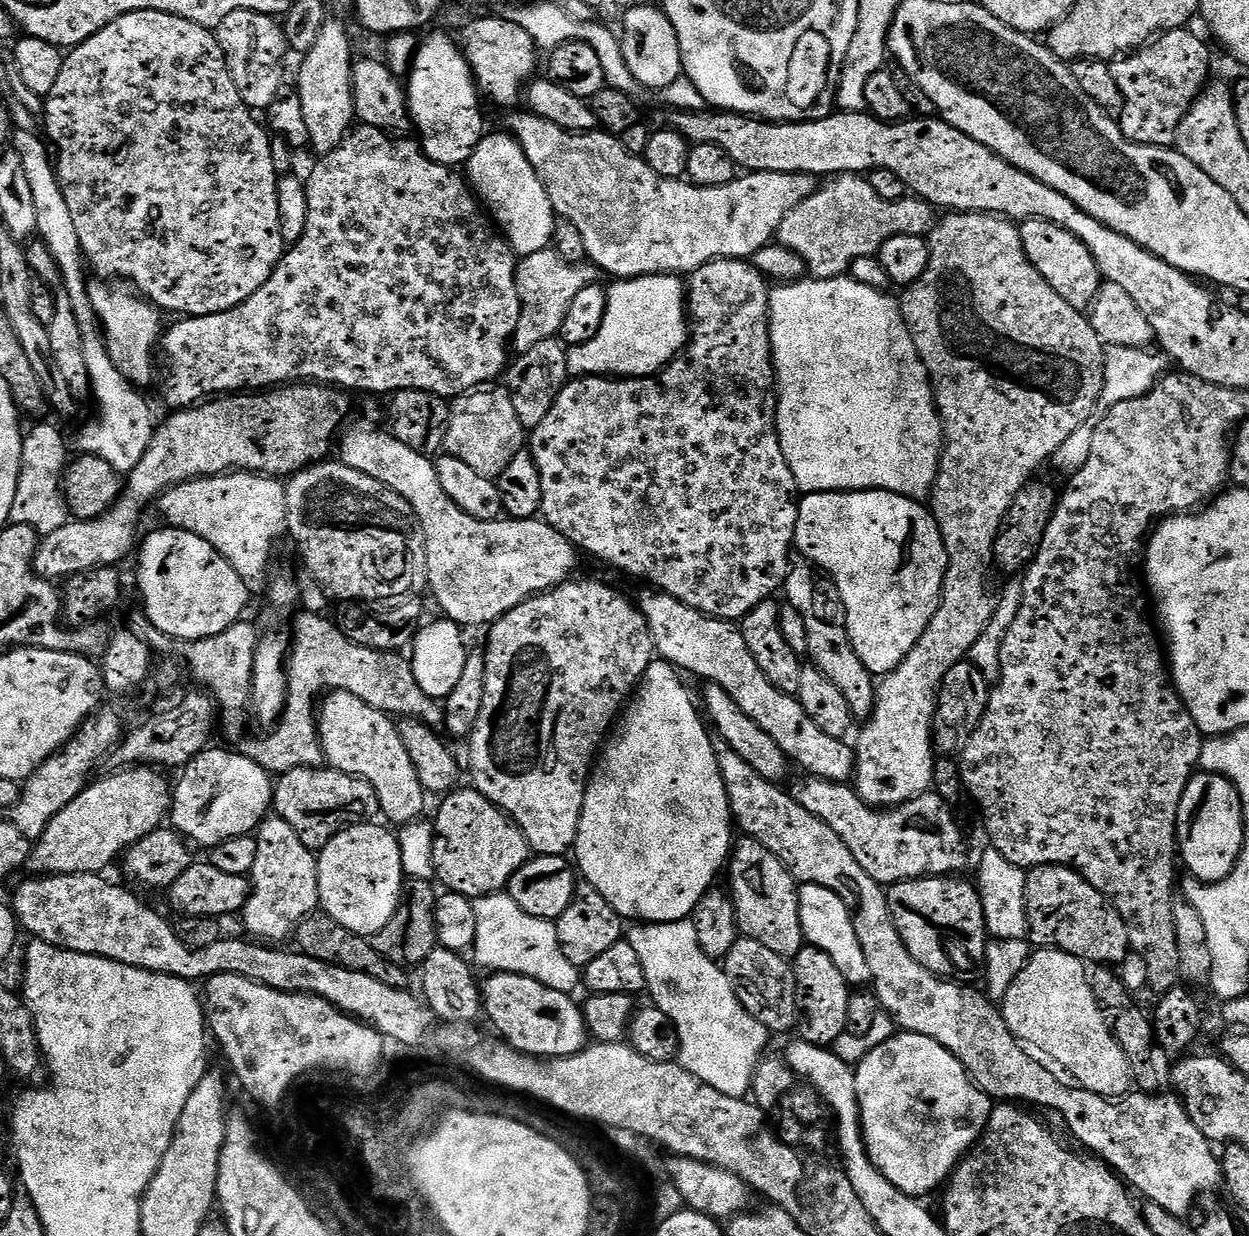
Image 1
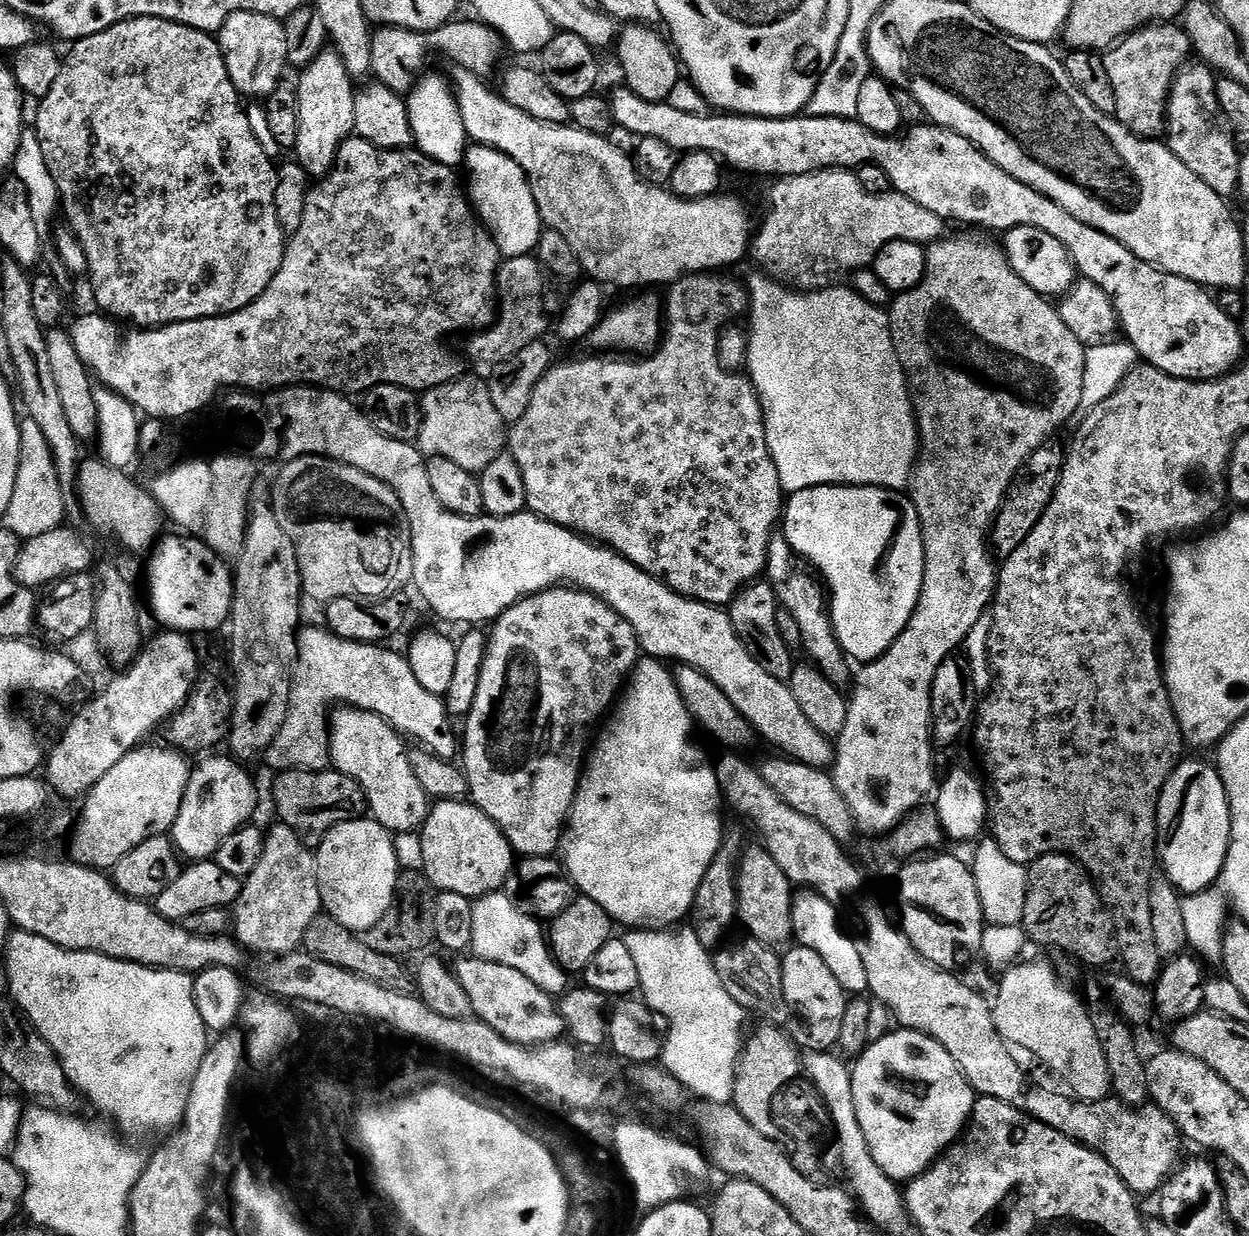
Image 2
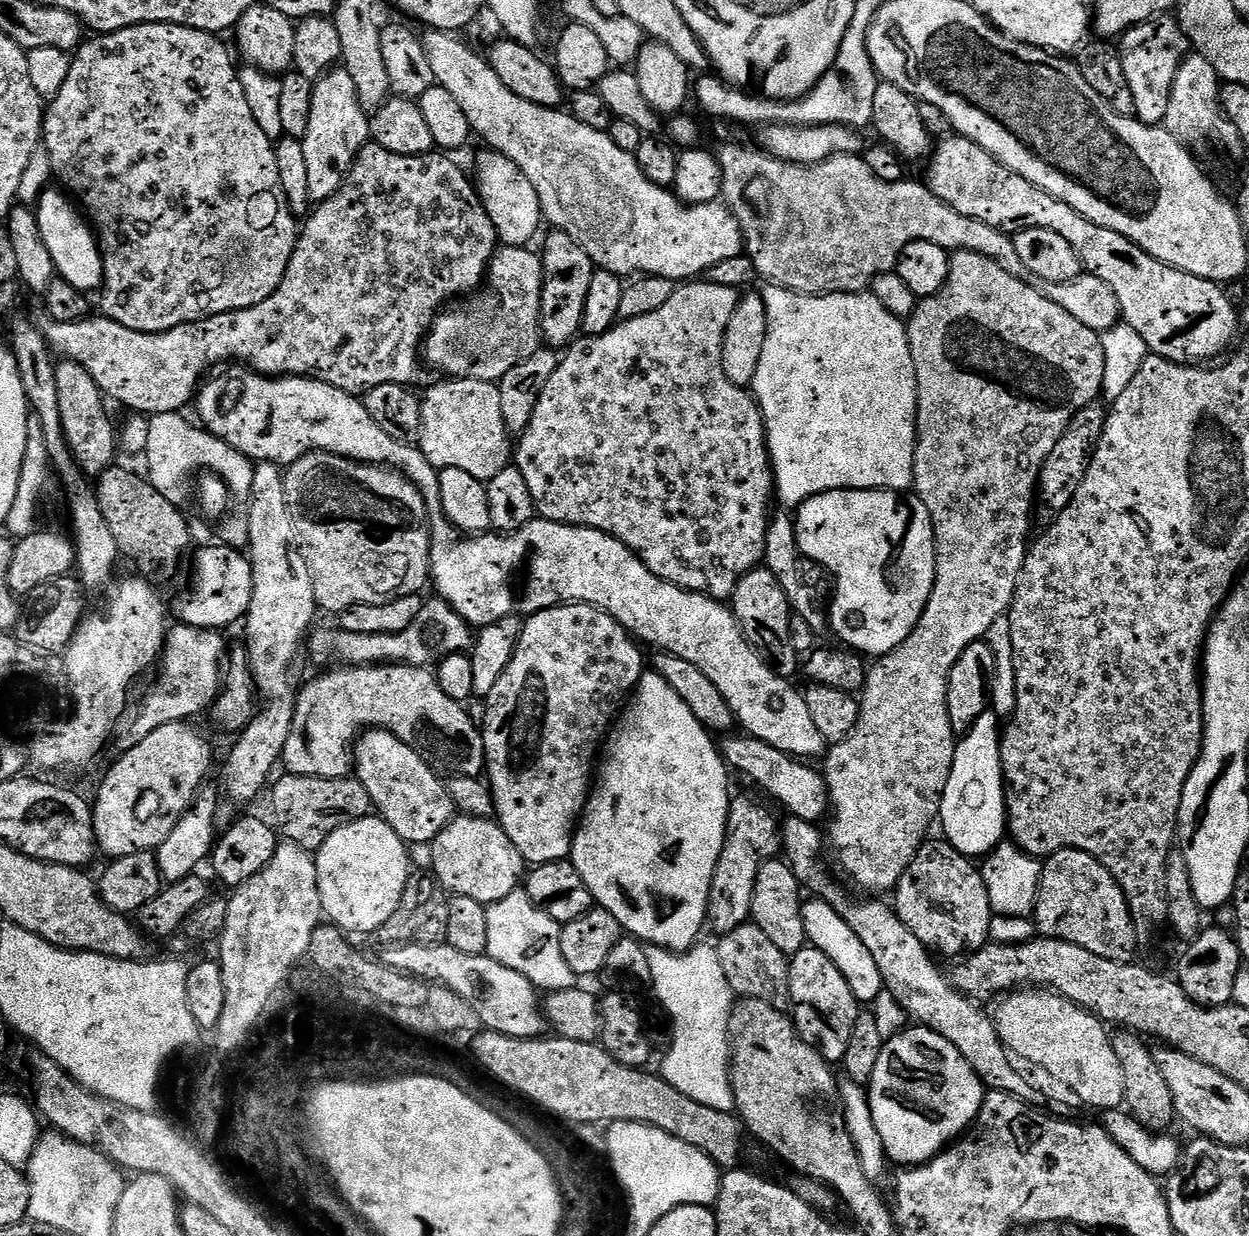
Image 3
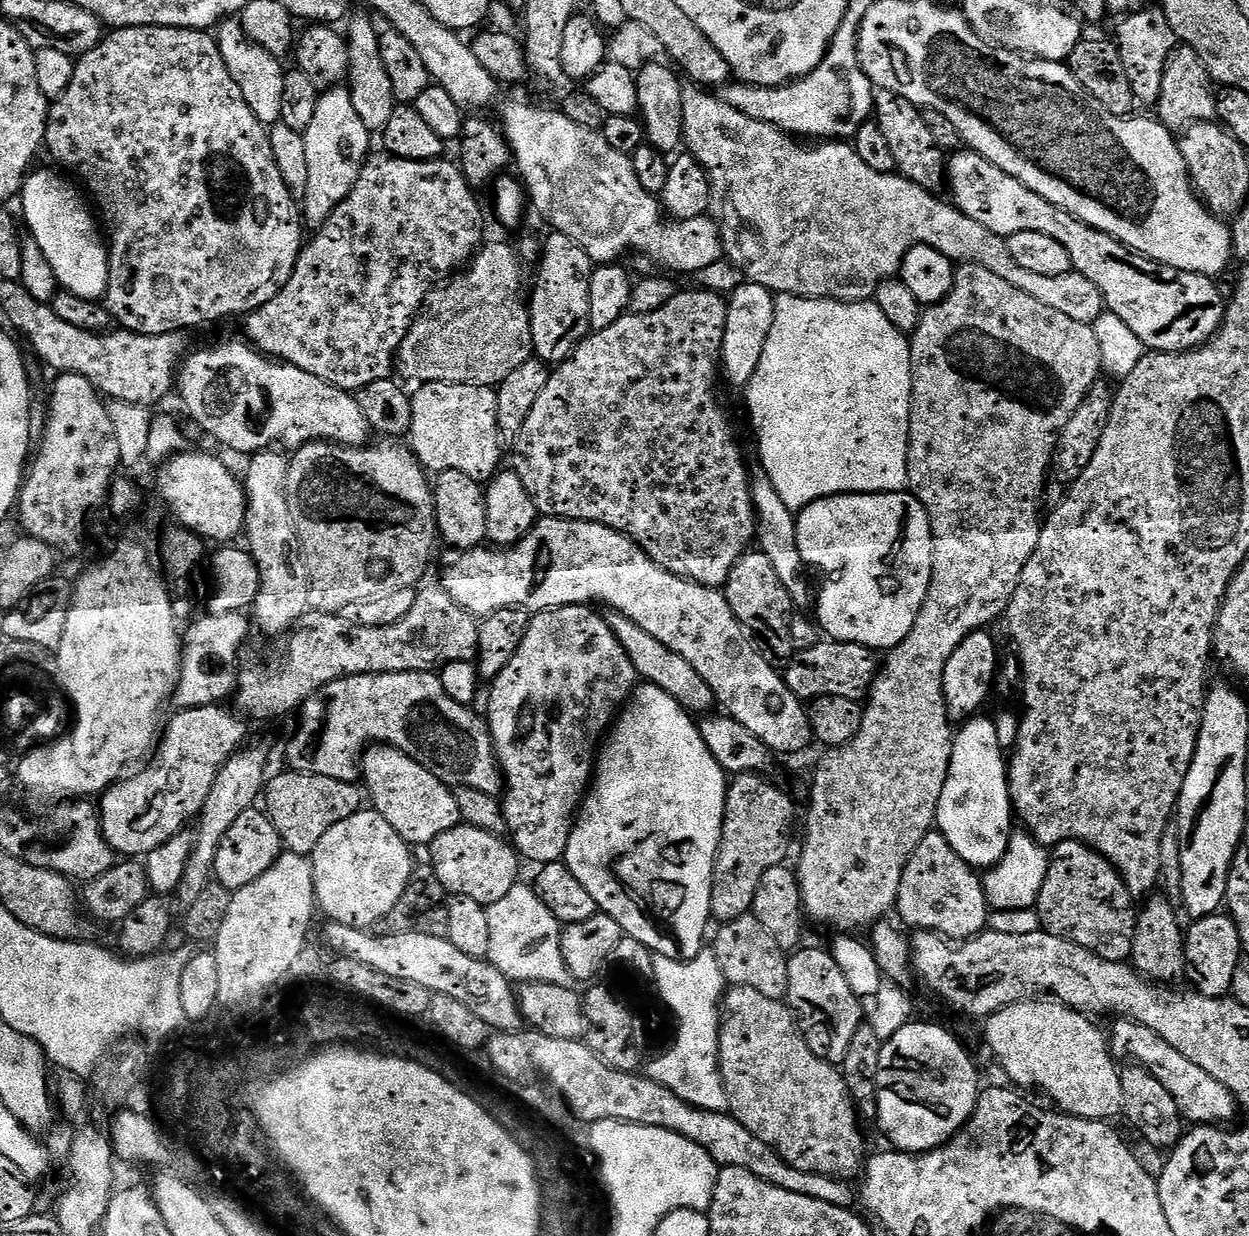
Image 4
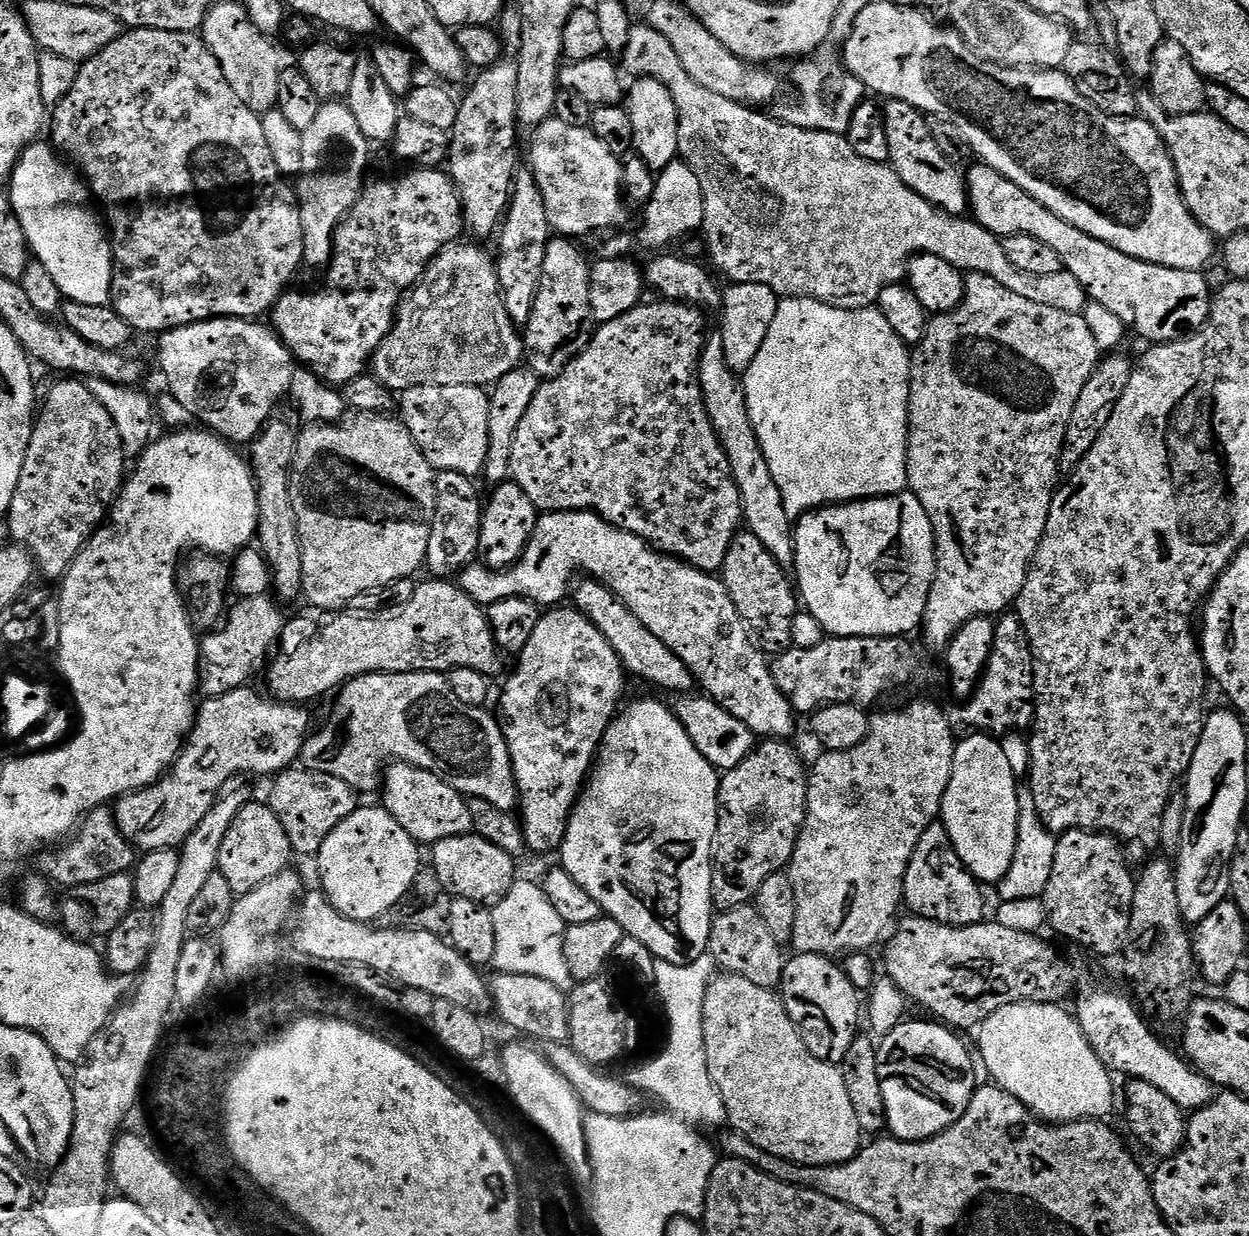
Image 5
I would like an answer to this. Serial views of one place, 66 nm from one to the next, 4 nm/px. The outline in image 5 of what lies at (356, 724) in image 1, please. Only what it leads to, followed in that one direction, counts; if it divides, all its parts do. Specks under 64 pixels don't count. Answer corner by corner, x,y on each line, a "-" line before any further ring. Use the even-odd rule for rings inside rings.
392,762
387,765
382,776
382,793
384,799
382,805
385,810
398,820
399,826
413,837
413,839
424,846
437,844
439,840
463,836
472,832
472,819
468,809
468,800
455,792
445,780
440,780
434,774
430,774
421,768
415,768
413,764
402,764

